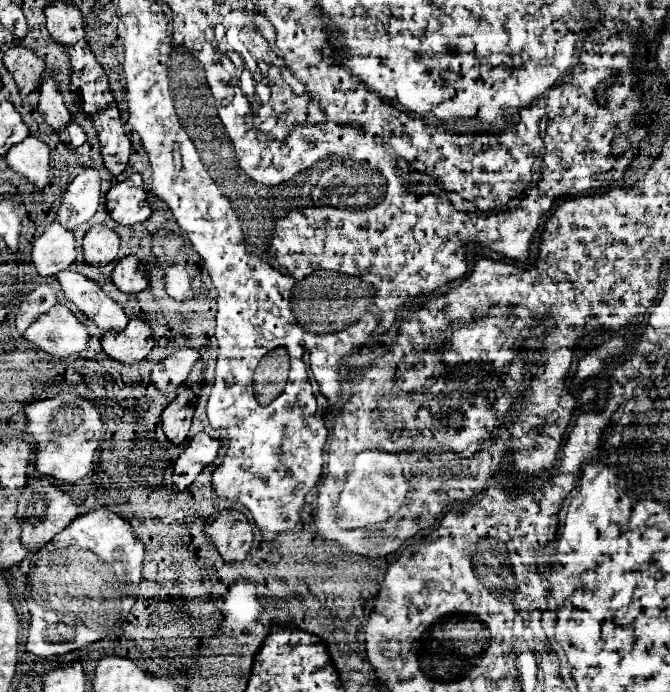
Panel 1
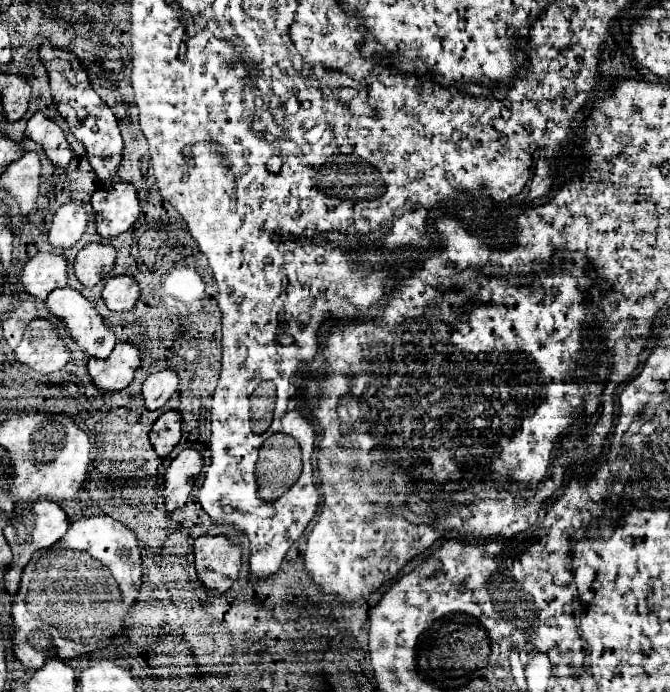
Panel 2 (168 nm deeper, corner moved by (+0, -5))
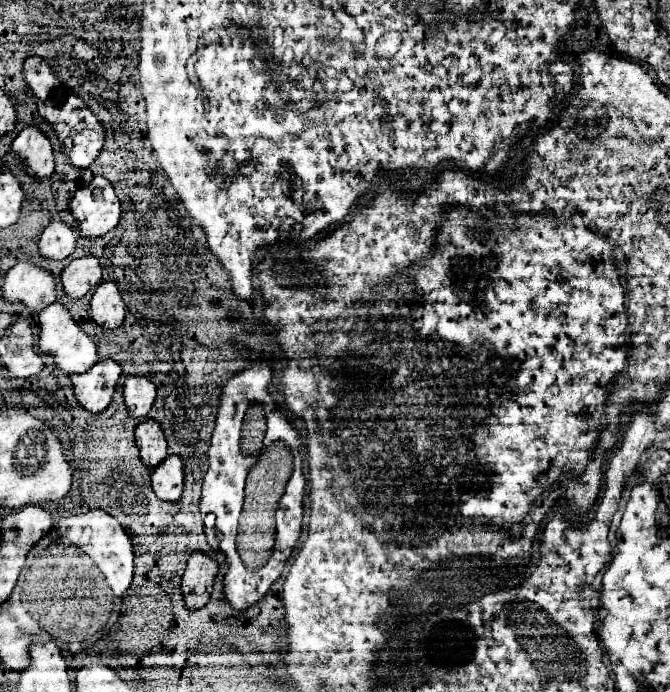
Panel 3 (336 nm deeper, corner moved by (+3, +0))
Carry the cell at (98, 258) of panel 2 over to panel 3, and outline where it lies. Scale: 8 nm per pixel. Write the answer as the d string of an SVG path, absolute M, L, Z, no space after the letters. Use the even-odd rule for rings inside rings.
M78 258L72 260L60 274L62 278L62 286L64 292L72 298L84 298L92 288L98 286L98 282L102 280L102 268L98 258Z

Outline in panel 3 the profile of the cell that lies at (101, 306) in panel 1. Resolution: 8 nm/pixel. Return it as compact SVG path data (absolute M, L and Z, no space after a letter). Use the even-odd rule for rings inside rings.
M54 302L48 308L44 308L38 316L40 324L40 338L38 338L38 350L42 354L54 356L54 364L64 372L64 374L84 374L88 368L92 368L98 362L96 354L96 344L92 342L90 336L82 332L82 328L70 318L68 310Z

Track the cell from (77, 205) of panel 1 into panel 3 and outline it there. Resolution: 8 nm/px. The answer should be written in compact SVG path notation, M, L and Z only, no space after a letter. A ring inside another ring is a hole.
M62 220L50 222L50 226L42 232L38 242L40 256L48 260L64 260L74 252L74 248L76 248L76 232Z

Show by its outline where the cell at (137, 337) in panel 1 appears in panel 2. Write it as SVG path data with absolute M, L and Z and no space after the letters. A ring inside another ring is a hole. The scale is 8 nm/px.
M119 341L107 359L89 359L89 375L101 391L119 391L133 381L141 353L131 341Z

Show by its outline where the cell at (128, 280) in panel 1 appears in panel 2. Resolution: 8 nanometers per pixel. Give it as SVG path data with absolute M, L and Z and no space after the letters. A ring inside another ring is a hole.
M115 275L109 277L103 289L103 299L111 311L129 311L135 307L137 299L141 295L141 289L137 281L129 275Z

